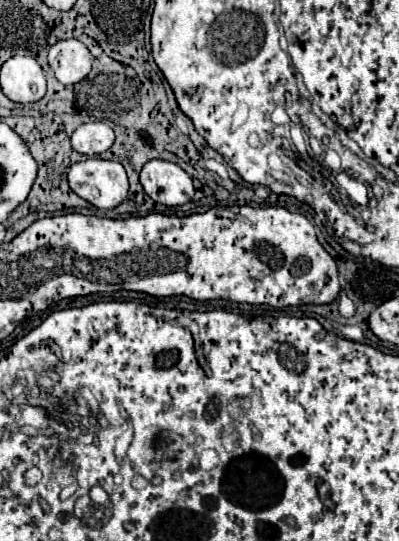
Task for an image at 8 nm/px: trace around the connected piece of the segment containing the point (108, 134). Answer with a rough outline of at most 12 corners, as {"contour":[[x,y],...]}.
{"contour":[[102,121],[80,125],[70,137],[74,150],[100,155],[114,143]]}

